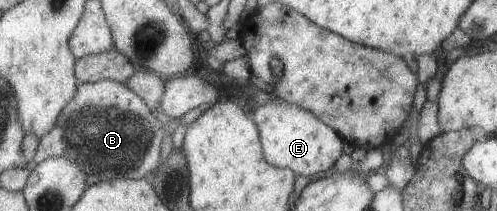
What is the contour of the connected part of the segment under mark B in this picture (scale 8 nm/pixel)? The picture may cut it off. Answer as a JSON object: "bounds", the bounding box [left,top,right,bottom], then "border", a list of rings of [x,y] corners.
{"bounds":[34,79,177,181],"border":[[[109,79],[78,84],[75,96],[64,107],[60,117],[57,118],[55,127],[39,139],[34,161],[37,164],[51,157],[65,157],[78,164],[86,175],[97,175],[100,181],[116,178],[139,180],[148,177],[161,163],[162,139],[172,134],[176,127],[177,123],[174,119],[161,125],[156,120],[155,113],[151,112],[144,101],[124,84]]]}

